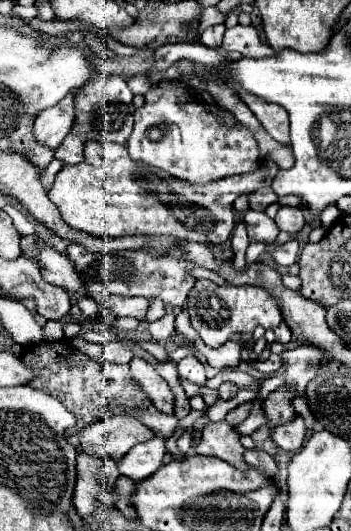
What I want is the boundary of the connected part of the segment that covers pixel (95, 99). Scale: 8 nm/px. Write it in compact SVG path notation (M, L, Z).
M98 73L94 79L94 85L86 85L86 89L78 91L74 97L76 105L76 119L72 131L66 135L66 139L60 143L60 147L54 151L54 157L64 163L80 163L84 159L84 143L86 141L114 141L124 143L126 137L132 133L134 123L134 105L132 105L132 91L126 85L126 79L122 75L112 73Z

